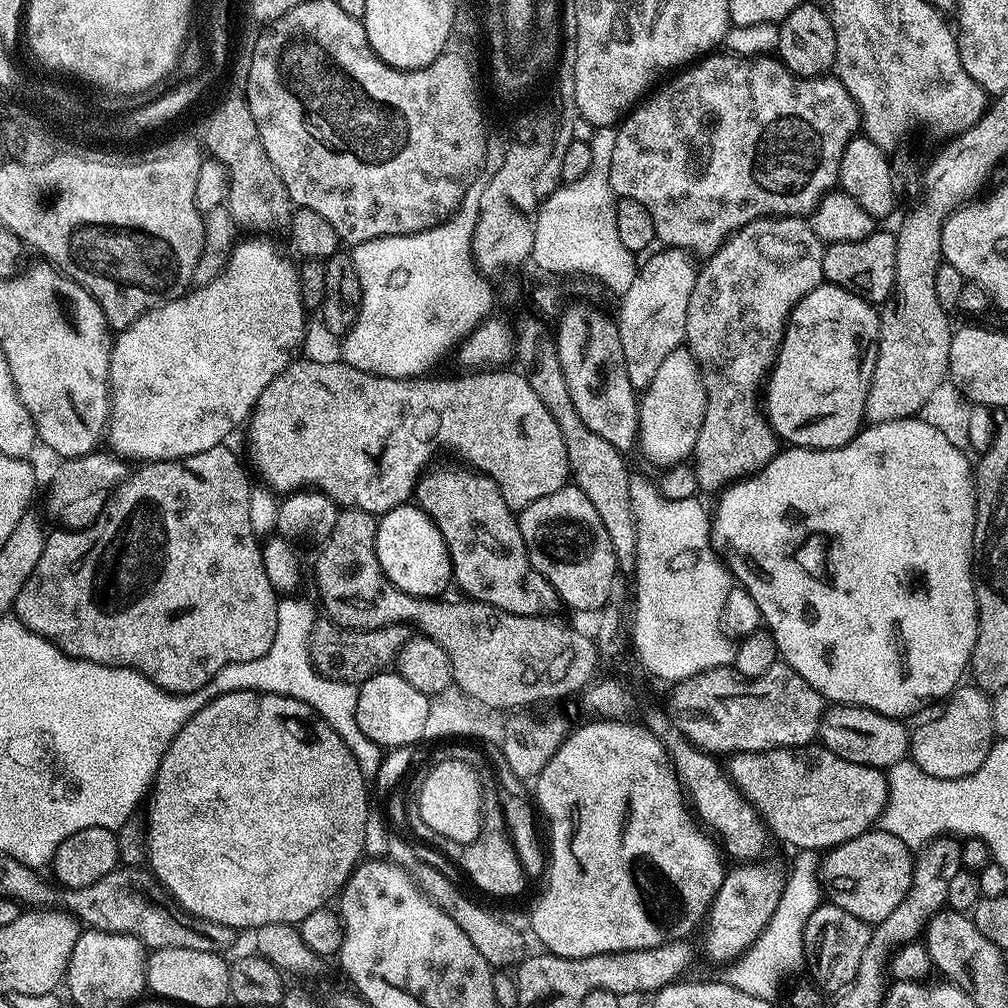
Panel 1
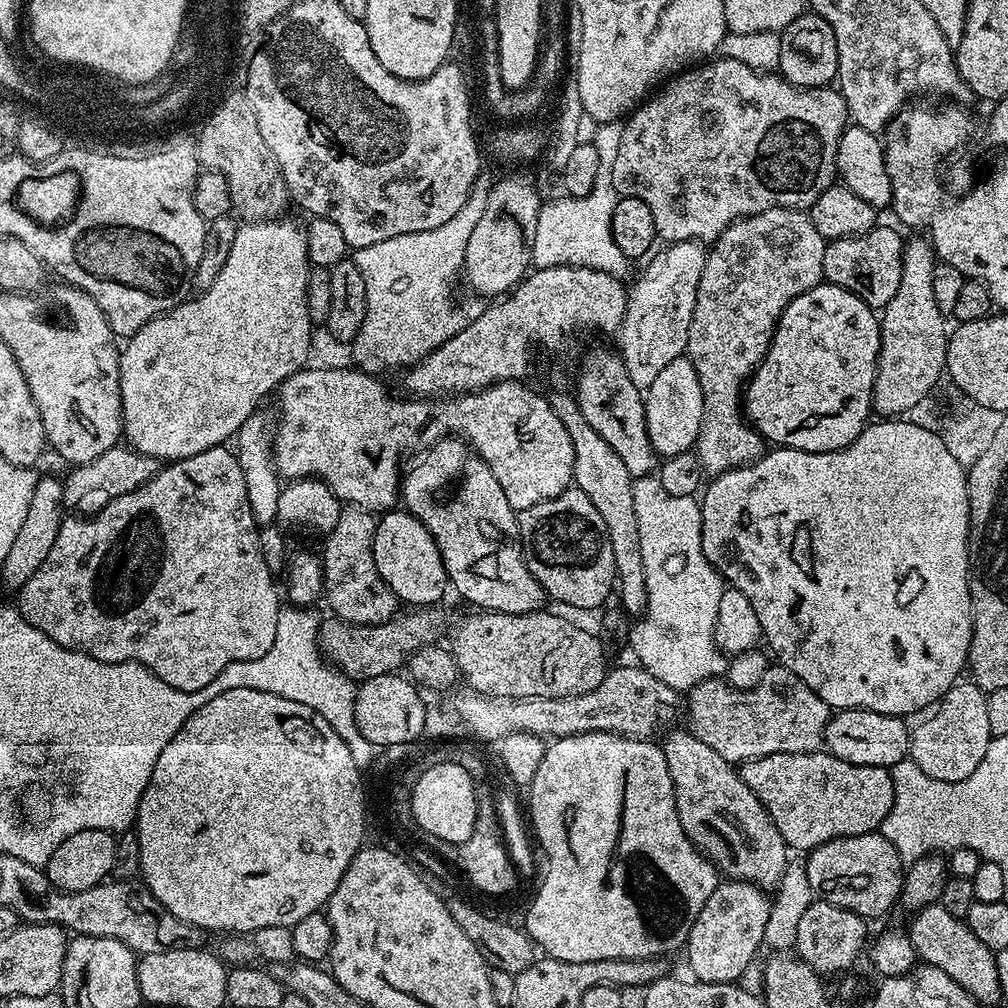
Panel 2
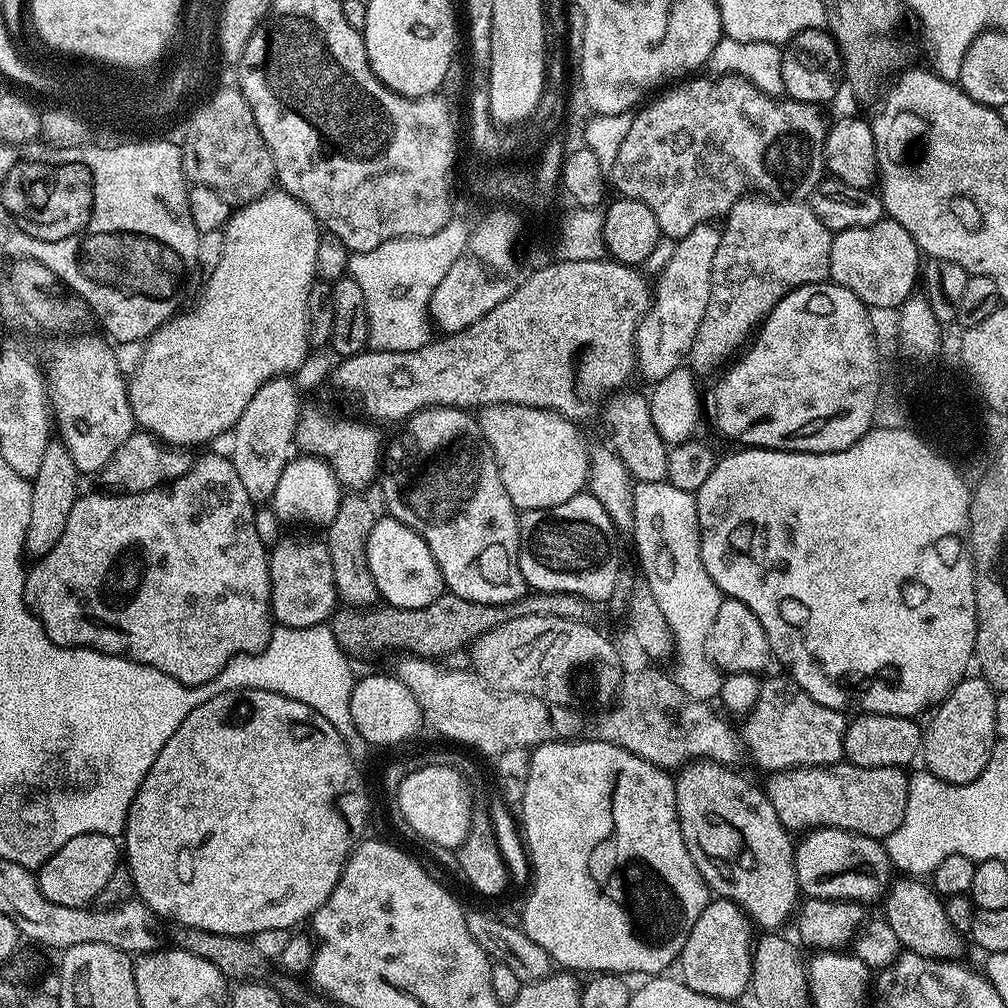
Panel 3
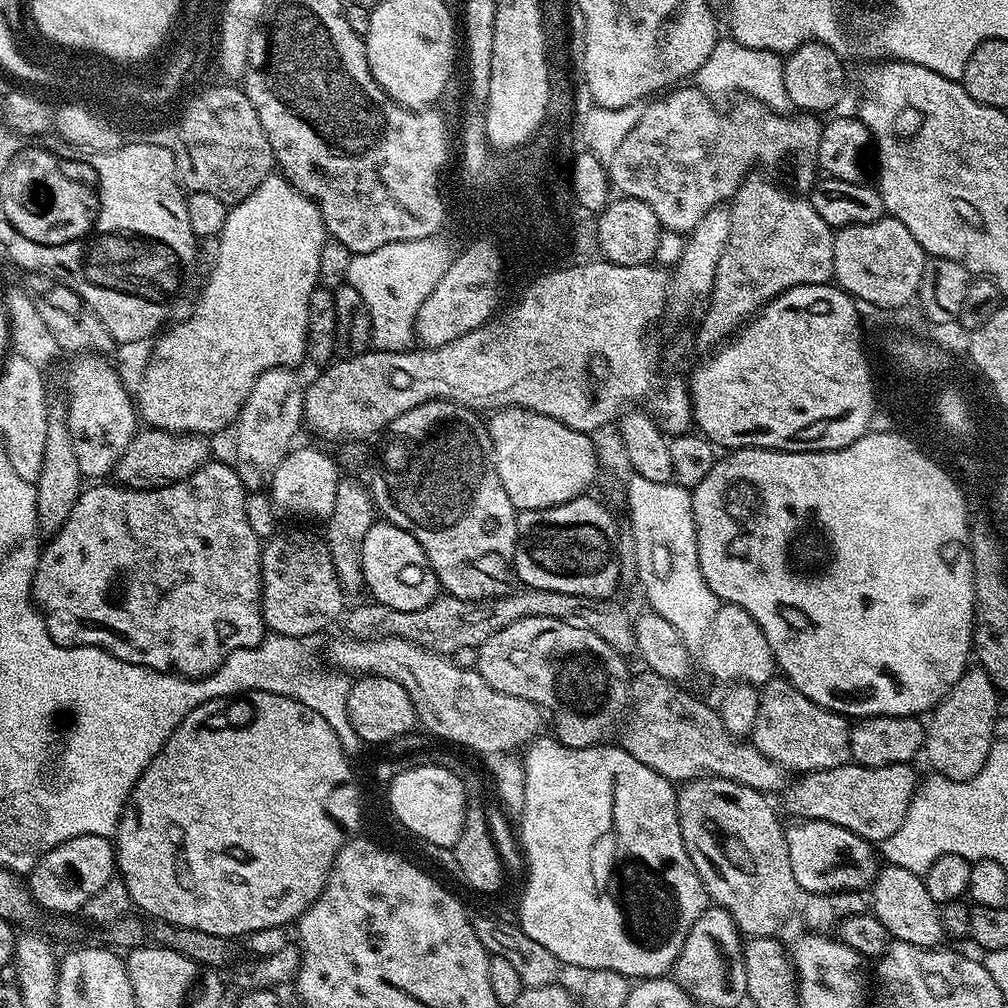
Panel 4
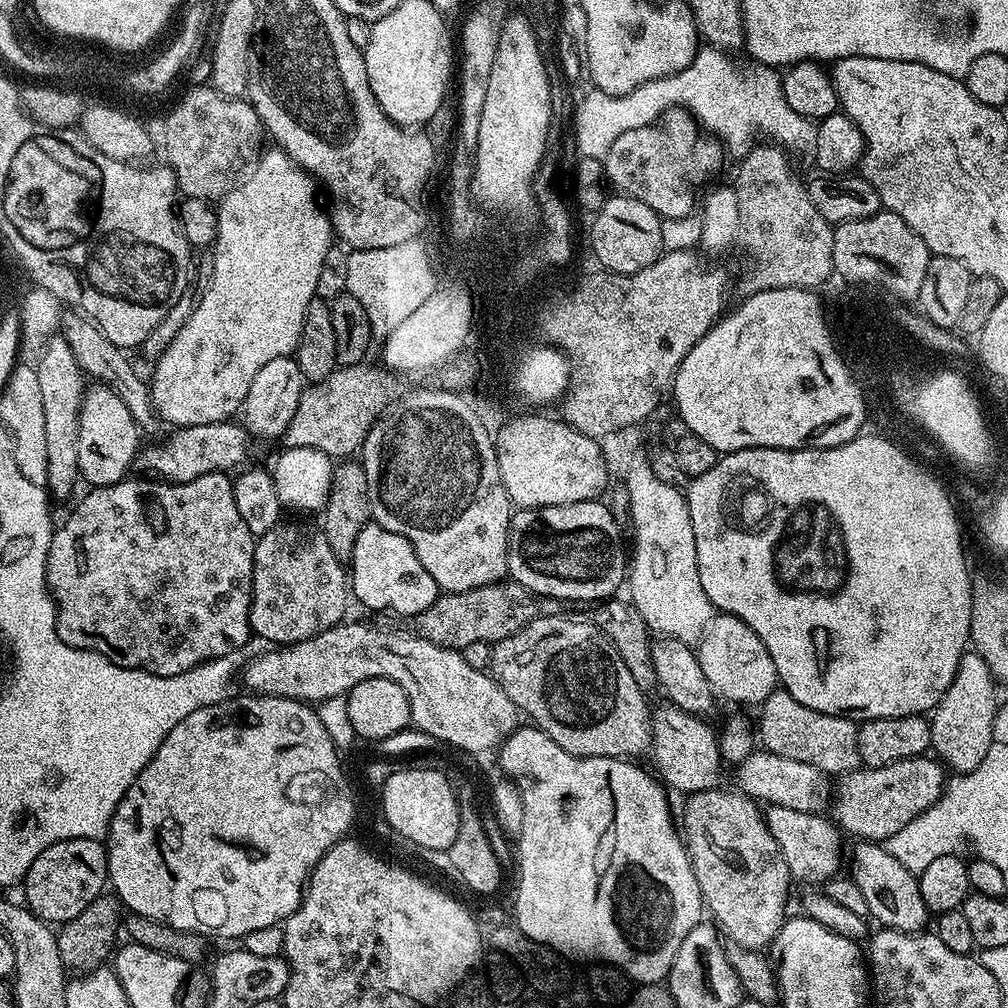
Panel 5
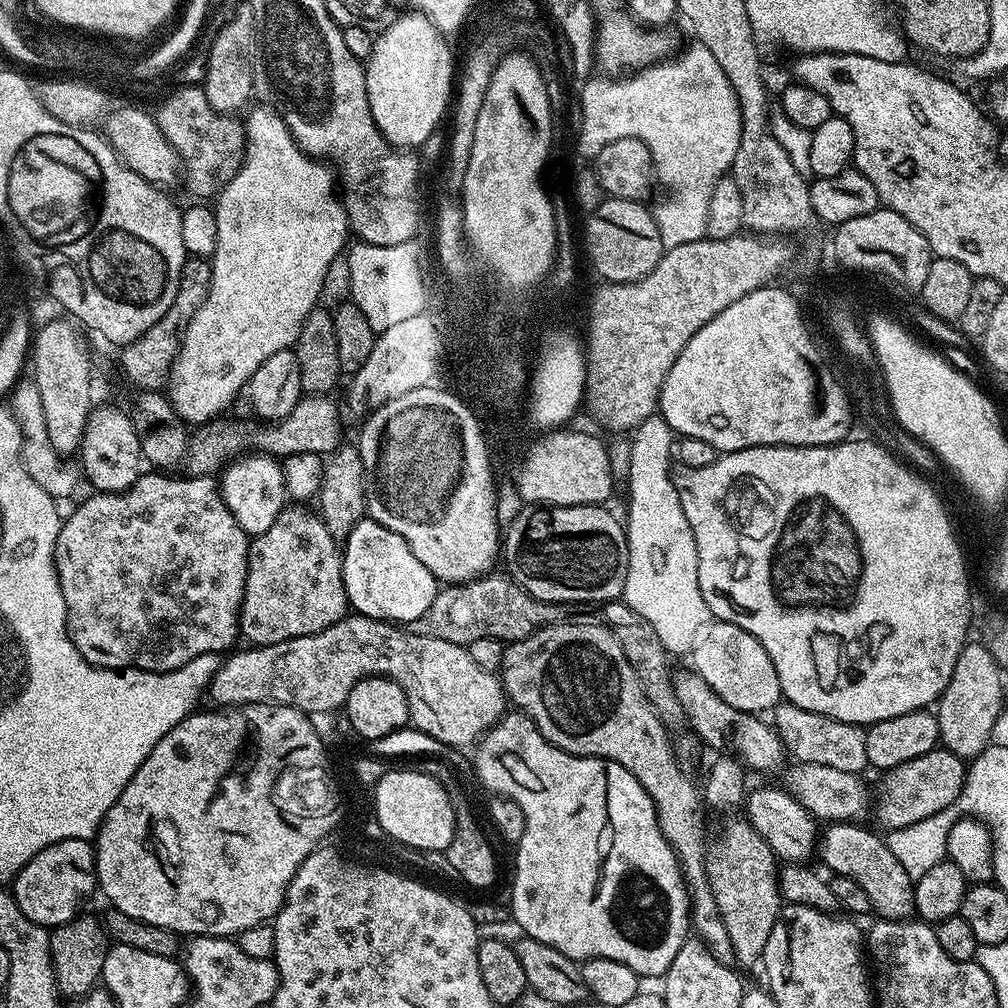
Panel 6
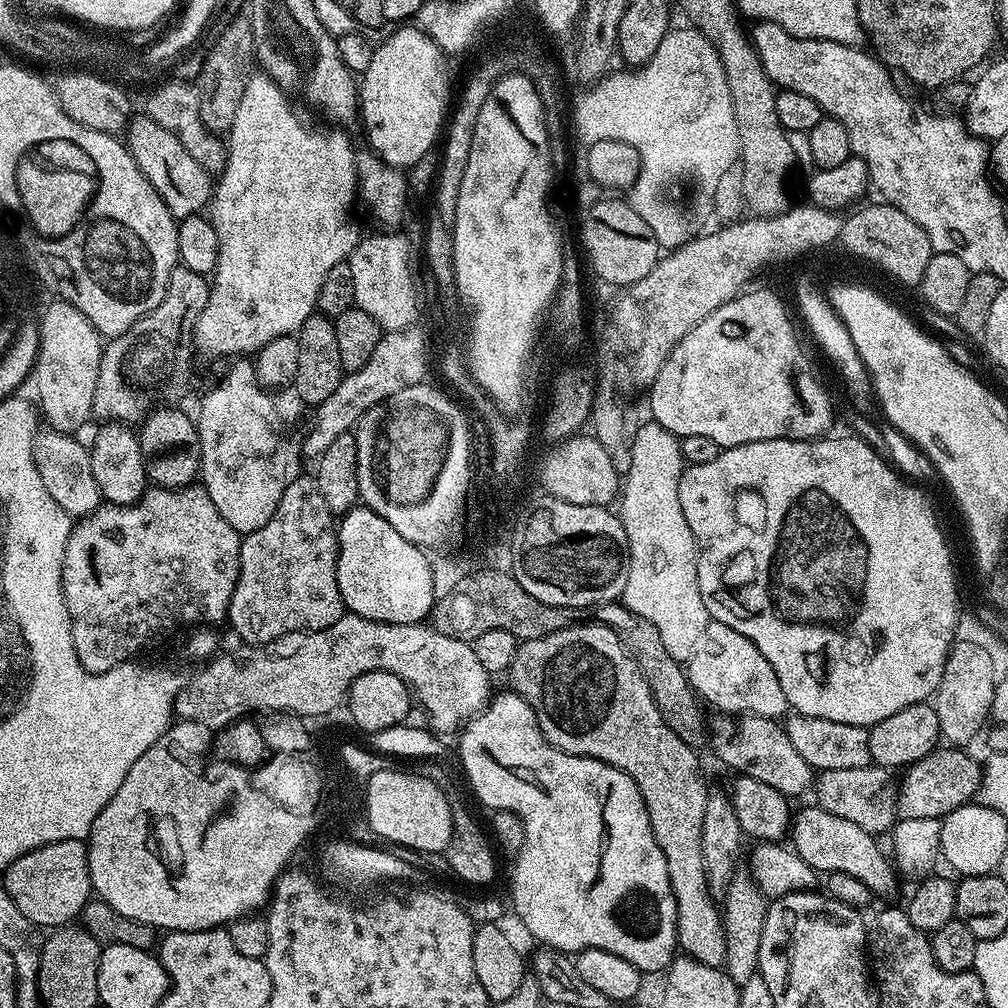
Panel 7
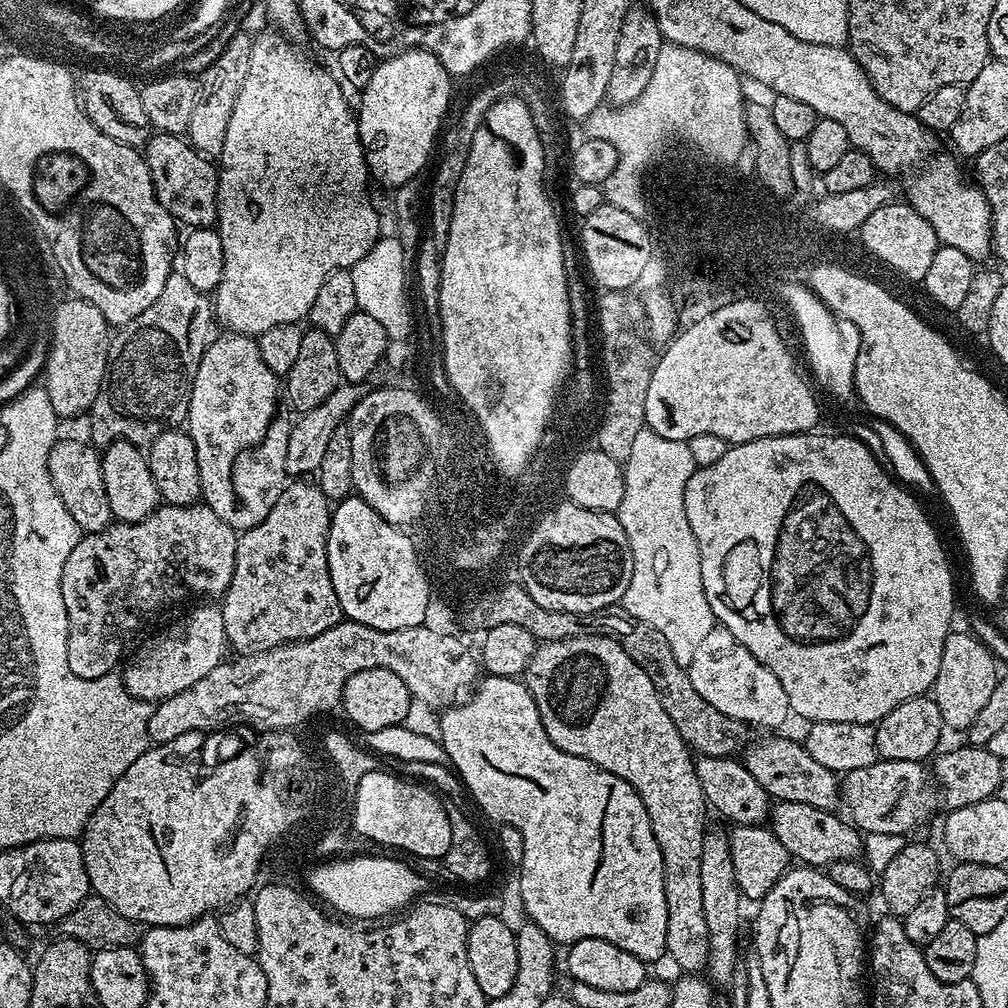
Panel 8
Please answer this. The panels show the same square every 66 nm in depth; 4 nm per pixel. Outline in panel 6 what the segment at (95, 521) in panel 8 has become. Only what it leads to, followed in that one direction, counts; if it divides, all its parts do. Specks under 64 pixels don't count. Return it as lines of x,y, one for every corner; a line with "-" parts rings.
24,378
12,388
10,392
10,411
16,417
18,426
22,430
22,450
20,457
26,466
26,474
46,490
57,501
63,502
67,496
76,492
76,487
82,484
82,472
79,467
67,468
65,457
54,450
54,442
50,442
50,433
46,431
46,414
42,410
42,398
38,395
38,386
35,379

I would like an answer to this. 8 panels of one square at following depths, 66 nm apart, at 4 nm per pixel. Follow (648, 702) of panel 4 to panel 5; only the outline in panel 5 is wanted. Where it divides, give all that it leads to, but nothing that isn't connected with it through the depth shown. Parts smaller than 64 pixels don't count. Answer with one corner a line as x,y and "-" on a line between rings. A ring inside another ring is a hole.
664,702
660,709
651,713
652,731
654,733
654,743
650,749
651,755
660,756
659,777
669,789
677,788
683,794
693,794
708,789
715,789
721,782
720,768
722,761
720,758
720,741
717,729
712,729
705,717
695,716
682,708
677,708
671,702
-
767,750
749,754
742,763
735,765
739,791
757,802
771,806
790,806
790,810
823,813
834,796
834,784
827,772
810,766
810,762
798,762
794,758
782,758

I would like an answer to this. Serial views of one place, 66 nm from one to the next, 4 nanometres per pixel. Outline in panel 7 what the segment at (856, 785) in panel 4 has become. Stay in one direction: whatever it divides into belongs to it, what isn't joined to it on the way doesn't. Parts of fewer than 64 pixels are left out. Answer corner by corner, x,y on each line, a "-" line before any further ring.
938,746
926,758
909,764
906,769
908,777
898,784
896,810
901,820
910,818
951,817
959,813
960,807
969,803
980,791
983,765
972,758
963,747

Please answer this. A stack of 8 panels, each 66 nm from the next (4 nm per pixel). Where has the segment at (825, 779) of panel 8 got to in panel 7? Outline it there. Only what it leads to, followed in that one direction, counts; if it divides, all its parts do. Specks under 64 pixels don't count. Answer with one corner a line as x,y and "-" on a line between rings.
716,714
714,716
716,717
713,720
711,717
710,720
710,744
712,740
712,748
716,751
717,758
726,767
733,768
733,773
758,778
758,782
766,782
766,786
774,786
774,790
778,790
789,798
800,796
807,788
809,791
813,787
814,770
806,762
806,758
802,758
802,754
798,754
798,750
794,750
794,742
790,742
787,727
783,723
770,717
751,715
741,715
737,720
728,714

